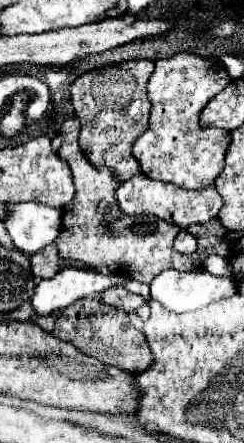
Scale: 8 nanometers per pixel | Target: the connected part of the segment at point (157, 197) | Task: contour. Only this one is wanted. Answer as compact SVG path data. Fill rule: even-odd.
M137 174L131 180L123 182L117 188L115 196L117 196L117 204L119 204L121 212L125 212L127 216L151 214L161 220L175 222L183 228L187 228L191 224L203 224L207 220L217 218L221 204L223 204L223 200L213 184L207 188L201 188L201 190L185 190L185 188L177 188L175 184L169 184L169 182L159 182L159 180L147 178L143 174Z

